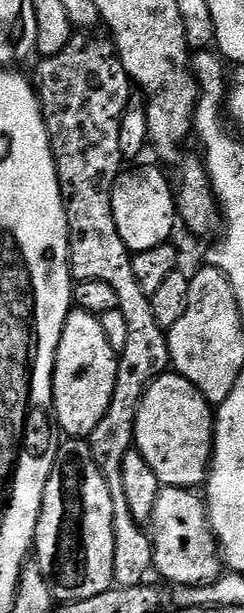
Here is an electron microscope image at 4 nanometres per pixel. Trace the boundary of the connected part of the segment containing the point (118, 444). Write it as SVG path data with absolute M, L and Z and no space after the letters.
M91 32L72 33L69 44L57 52L57 56L42 59L33 73L35 93L39 95L39 103L43 109L43 119L51 137L51 150L55 153L55 167L59 177L59 187L63 197L63 207L67 213L69 228L69 256L71 272L78 281L101 280L117 292L119 311L125 316L125 324L129 324L129 340L124 350L118 351L119 367L117 368L117 384L113 384L113 400L109 400L109 412L101 416L101 424L93 428L90 436L91 451L109 484L109 492L113 496L113 576L117 586L141 586L148 581L147 573L152 573L153 544L151 535L144 527L133 520L133 512L129 512L129 500L125 500L125 483L121 480L121 462L125 460L125 452L135 445L135 425L137 412L141 408L141 400L147 389L161 375L168 373L171 366L167 331L157 324L157 316L153 316L151 299L141 292L141 284L137 284L137 276L133 276L131 263L132 251L128 250L125 240L117 232L117 220L113 220L113 188L115 180L124 169L125 160L121 156L121 116L133 100L133 79L127 74L123 61L110 37L94 38Z

